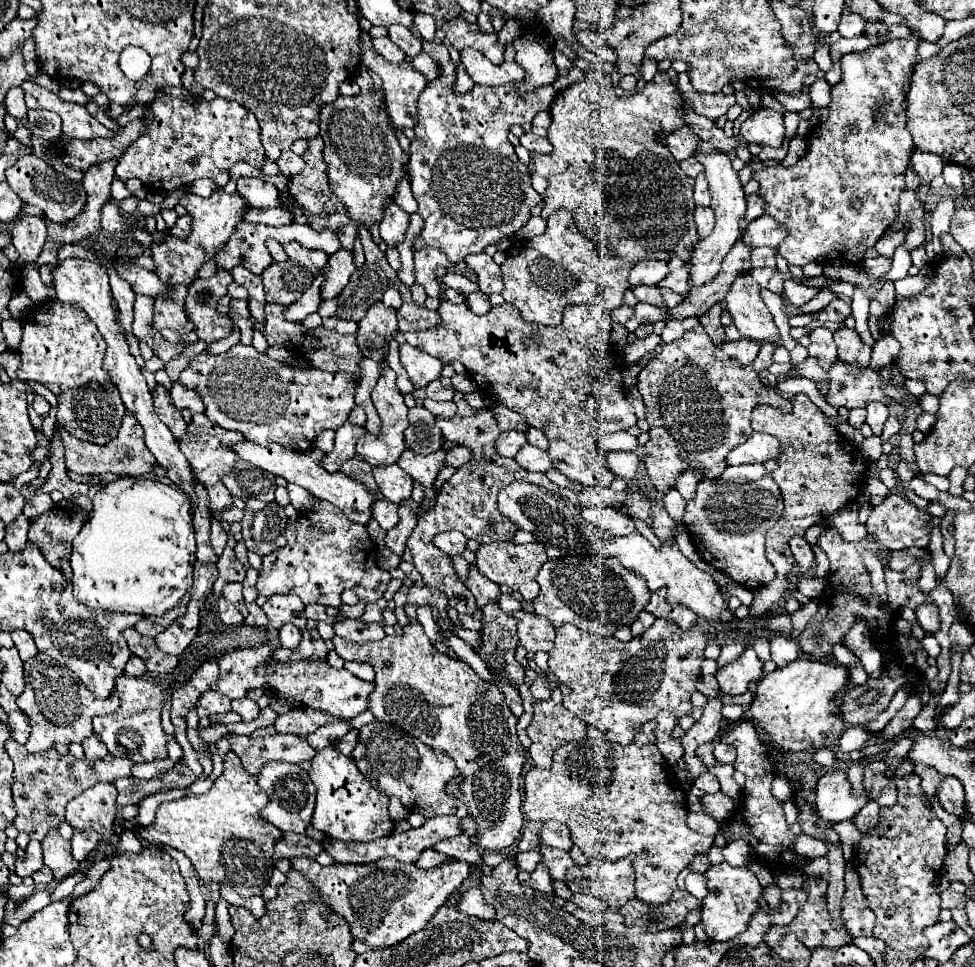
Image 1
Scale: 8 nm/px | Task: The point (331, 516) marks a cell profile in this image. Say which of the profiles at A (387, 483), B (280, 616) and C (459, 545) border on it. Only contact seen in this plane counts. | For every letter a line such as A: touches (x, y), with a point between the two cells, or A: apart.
A: apart
B: touches (289, 593)
C: apart

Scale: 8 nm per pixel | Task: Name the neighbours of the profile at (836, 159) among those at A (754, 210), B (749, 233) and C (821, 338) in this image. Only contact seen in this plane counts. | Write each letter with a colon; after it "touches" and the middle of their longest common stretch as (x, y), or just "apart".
A: touches (763, 201)
B: touches (780, 224)
C: apart

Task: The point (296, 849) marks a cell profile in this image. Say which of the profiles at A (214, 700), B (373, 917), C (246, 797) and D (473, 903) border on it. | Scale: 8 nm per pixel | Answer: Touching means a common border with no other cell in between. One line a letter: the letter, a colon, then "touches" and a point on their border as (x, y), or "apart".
A: apart
B: touches (302, 856)
C: touches (273, 847)
D: apart

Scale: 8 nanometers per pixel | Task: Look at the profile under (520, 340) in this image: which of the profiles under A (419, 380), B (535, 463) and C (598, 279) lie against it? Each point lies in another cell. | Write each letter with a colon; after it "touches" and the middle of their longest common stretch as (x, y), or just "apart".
A: touches (426, 351)
B: touches (548, 458)
C: touches (562, 313)

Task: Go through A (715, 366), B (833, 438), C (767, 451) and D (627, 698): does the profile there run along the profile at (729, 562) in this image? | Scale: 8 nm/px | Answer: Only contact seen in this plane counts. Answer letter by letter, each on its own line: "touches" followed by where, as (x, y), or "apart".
A: touches (716, 477)
B: touches (767, 532)
C: touches (745, 464)
D: apart

